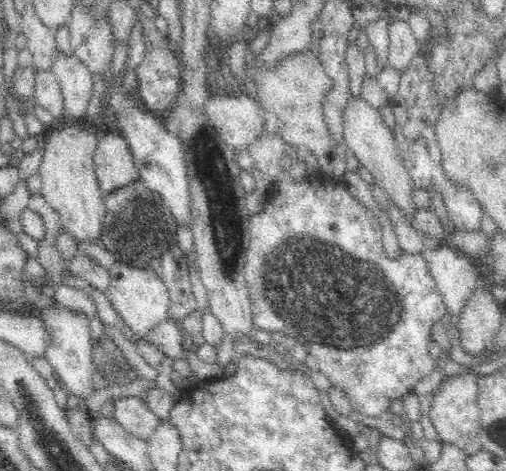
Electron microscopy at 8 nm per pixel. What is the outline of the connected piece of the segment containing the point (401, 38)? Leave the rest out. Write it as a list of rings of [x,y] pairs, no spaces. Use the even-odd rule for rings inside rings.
[[[393,20],[389,26],[389,64],[401,75],[409,70],[413,58],[421,49],[416,45],[408,23]]]

